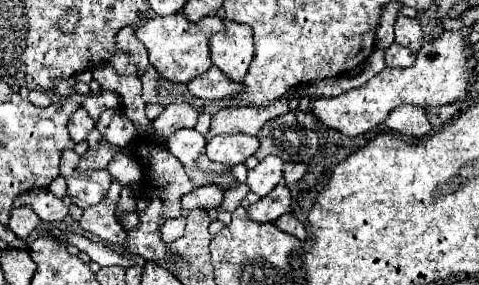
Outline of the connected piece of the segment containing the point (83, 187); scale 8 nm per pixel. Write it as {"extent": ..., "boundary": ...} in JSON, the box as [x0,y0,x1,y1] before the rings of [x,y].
{"extent":[60,149,112,209],"boundary":[[[72,149],[64,151],[60,161],[60,175],[68,183],[68,195],[72,197],[72,201],[80,209],[86,209],[90,205],[98,205],[106,197],[112,177],[106,169],[82,171],[78,163],[80,155],[76,155]]]}

